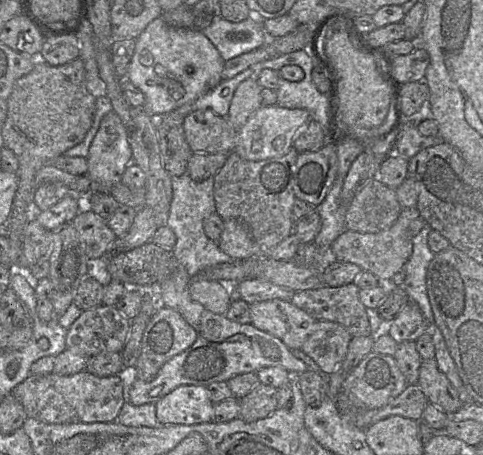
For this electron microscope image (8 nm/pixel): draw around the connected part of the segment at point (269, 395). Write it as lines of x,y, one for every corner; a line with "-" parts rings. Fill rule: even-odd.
258,382
245,396
239,399
240,415
246,422
266,418
278,407
278,389

